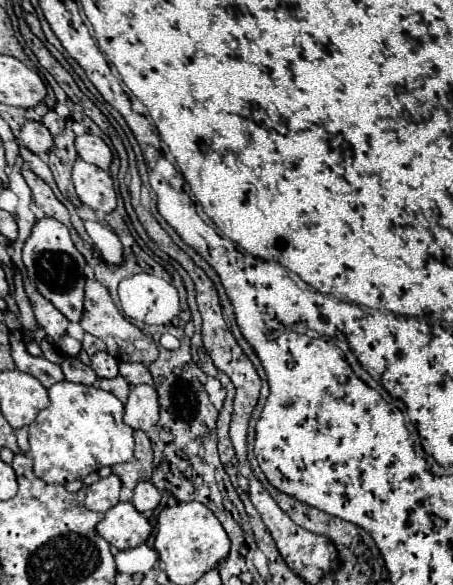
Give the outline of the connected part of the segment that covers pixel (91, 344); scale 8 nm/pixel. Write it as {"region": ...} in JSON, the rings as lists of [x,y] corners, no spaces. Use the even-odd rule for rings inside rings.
{"region":[[[85,334],[85,338],[83,338],[83,350],[85,350],[89,356],[93,356],[95,352],[105,350],[105,342],[99,340],[99,338],[95,338],[95,336],[91,336],[91,334]]]}

